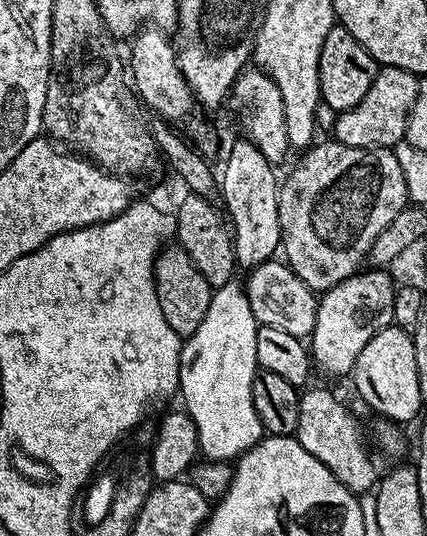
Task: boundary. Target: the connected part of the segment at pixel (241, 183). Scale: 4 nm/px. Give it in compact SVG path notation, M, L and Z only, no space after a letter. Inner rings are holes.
M240 137L228 151L228 160L224 163L224 176L219 176L218 191L224 194L223 208L232 233L232 248L236 250L236 262L241 268L251 269L259 263L266 263L281 250L280 222L278 221L278 175L273 170L274 165L258 153L258 149L248 139Z

